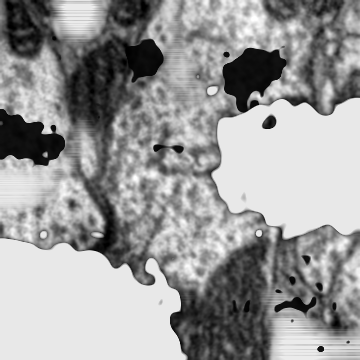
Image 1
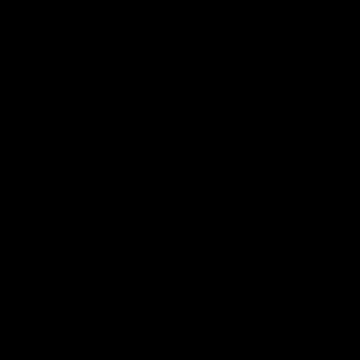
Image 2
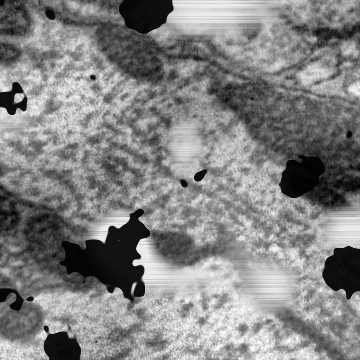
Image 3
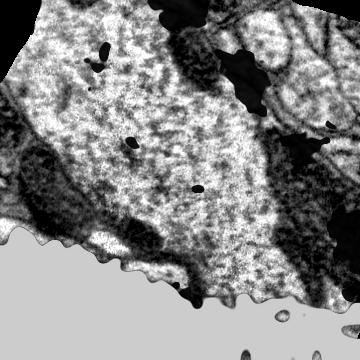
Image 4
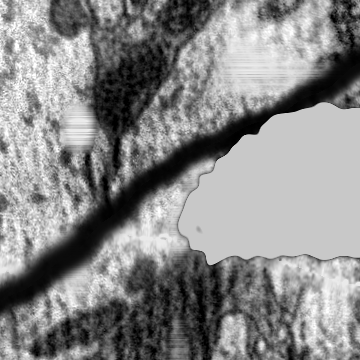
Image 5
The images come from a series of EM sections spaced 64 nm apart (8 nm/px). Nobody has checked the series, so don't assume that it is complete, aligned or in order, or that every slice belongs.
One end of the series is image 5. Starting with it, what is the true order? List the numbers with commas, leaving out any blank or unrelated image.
5, 1, 4, 3

